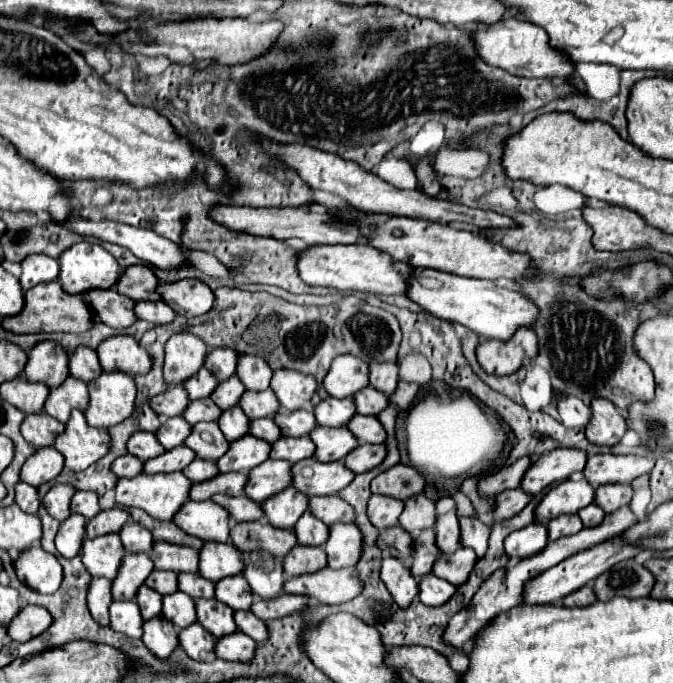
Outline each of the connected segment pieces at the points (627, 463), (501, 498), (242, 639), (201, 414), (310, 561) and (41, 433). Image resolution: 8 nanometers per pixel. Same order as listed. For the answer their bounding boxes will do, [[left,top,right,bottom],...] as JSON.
[[584,453,656,487],[494,489,530,521],[214,631,256,663],[184,399,222,425],[284,547,328,577],[22,413,66,447]]

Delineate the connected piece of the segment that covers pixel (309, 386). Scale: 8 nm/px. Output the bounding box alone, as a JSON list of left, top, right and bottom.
[270,371,318,411]

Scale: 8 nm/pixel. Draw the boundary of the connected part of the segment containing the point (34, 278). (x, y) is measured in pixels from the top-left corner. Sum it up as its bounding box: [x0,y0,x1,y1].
[20,255,60,291]

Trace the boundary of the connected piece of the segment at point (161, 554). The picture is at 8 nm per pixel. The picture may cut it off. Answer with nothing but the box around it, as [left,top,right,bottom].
[150,541,198,573]

